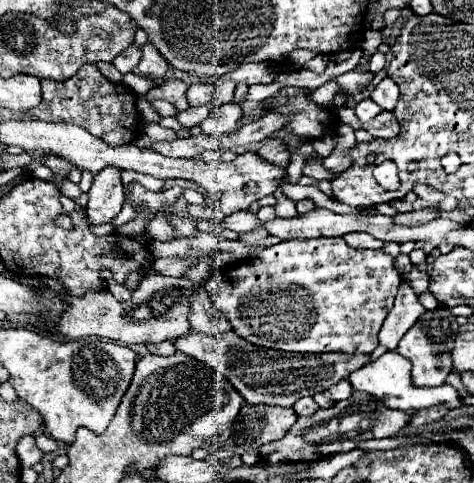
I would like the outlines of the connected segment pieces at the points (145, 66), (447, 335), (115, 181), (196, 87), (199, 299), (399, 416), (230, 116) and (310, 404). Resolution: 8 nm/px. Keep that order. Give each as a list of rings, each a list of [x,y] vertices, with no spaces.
[[[146,42],[142,46],[142,60],[132,72],[152,80],[152,78],[166,76],[168,70],[170,70],[170,64],[166,62],[166,58],[162,58],[162,54],[156,50],[156,46],[152,42]]]
[[[438,306],[434,312],[426,312],[420,316],[420,322],[408,330],[408,334],[400,340],[400,346],[396,352],[412,362],[412,384],[418,388],[432,388],[432,386],[442,386],[446,384],[446,376],[452,370],[452,346],[454,346],[454,336],[458,332],[458,322],[454,314]]]
[[[106,166],[94,176],[94,184],[88,192],[86,216],[90,224],[110,222],[122,208],[126,196],[122,190],[122,170],[118,166]]]
[[[192,84],[188,88],[188,104],[190,106],[200,106],[200,104],[210,104],[216,92],[216,84]]]
[[[198,288],[198,292],[192,296],[190,302],[190,326],[196,332],[204,332],[204,334],[214,334],[220,336],[228,330],[232,330],[232,324],[228,318],[224,318],[212,304],[210,296],[206,294],[204,288]]]
[[[376,410],[376,419],[372,430],[362,432],[360,440],[368,440],[368,438],[390,438],[396,436],[410,420],[408,412],[400,412],[400,410]]]
[[[224,104],[224,106],[212,108],[212,112],[200,124],[200,128],[202,128],[202,132],[214,134],[214,136],[228,134],[228,132],[236,130],[242,116],[244,116],[244,112],[242,112],[242,108],[238,104]]]
[[[304,396],[304,398],[300,398],[294,406],[294,412],[298,414],[298,416],[312,416],[316,410],[318,410],[318,406],[316,406],[316,402],[310,398],[310,396]]]

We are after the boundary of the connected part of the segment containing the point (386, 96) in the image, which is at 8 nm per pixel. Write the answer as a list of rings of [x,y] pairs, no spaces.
[[[386,76],[378,86],[374,86],[370,98],[376,104],[380,104],[384,110],[394,110],[396,100],[398,100],[398,86],[396,86],[396,82]]]

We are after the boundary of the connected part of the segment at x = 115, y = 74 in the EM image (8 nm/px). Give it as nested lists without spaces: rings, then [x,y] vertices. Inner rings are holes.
[[[98,62],[96,64],[98,66],[98,70],[108,78],[108,80],[112,80],[112,82],[122,82],[122,74],[114,68],[114,64],[108,64],[108,62]]]

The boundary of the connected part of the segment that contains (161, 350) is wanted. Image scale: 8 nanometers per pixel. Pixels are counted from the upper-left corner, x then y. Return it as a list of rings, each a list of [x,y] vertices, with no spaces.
[[[160,342],[160,344],[146,344],[148,352],[150,354],[156,354],[156,356],[172,356],[176,352],[174,344],[172,342]]]

